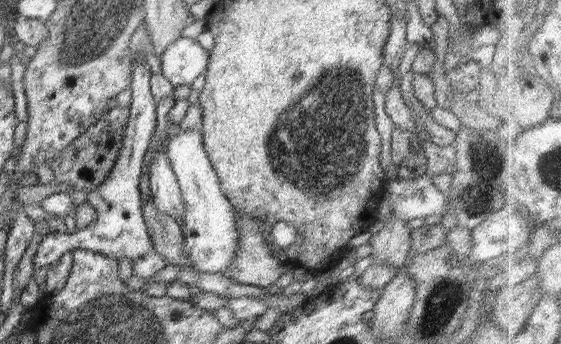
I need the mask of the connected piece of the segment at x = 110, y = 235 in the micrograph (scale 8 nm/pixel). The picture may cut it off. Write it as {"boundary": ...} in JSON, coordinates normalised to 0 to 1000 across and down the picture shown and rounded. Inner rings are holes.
{"boundary":[[[250,174],[235,177],[235,241],[230,247],[235,265],[235,294],[230,308],[232,337],[225,358],[226,381],[223,381],[217,410],[219,427],[216,427],[210,462],[187,526],[173,549],[155,561],[152,596],[164,596],[173,625],[159,654],[123,686],[89,686],[70,703],[59,747],[59,799],[34,860],[37,887],[46,895],[68,898],[73,869],[78,866],[80,849],[73,846],[66,828],[64,788],[80,770],[105,762],[109,744],[119,730],[144,721],[198,744],[209,759],[219,747],[228,747],[237,759],[262,733],[276,730],[266,660],[262,660],[253,619],[255,584],[251,584],[248,549],[248,515],[251,512],[258,442],[278,372],[276,314],[280,291],[269,273],[267,221],[269,212],[260,186]]]}

